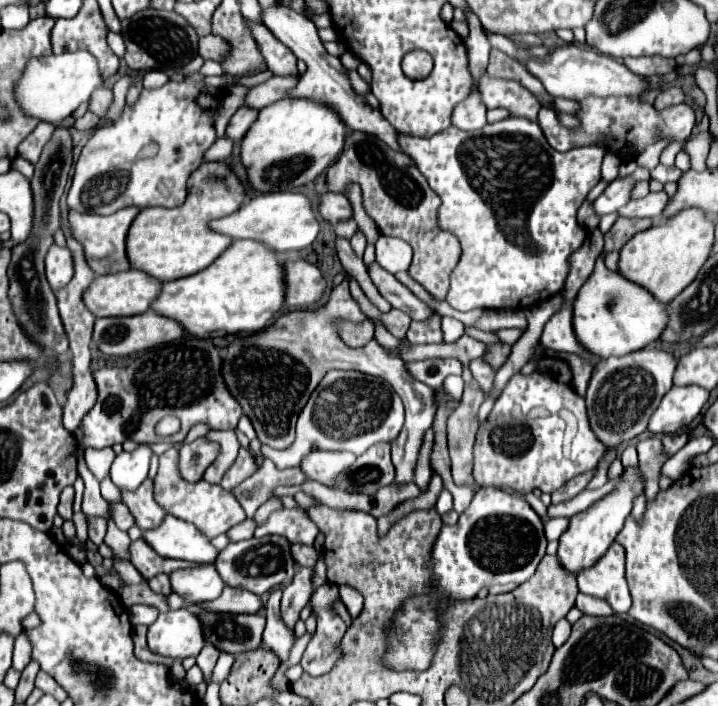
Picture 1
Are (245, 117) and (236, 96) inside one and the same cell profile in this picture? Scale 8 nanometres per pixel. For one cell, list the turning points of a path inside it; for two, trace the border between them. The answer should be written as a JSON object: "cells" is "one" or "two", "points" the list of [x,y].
{"cells":"two","points":[[225,135],[226,128],[228,127],[228,124],[230,123],[232,116],[234,116],[234,114],[238,110],[240,110],[242,106],[245,105]]}

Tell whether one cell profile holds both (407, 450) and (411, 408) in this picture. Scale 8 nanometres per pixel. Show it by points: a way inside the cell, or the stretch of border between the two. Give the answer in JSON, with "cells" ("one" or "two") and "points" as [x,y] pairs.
{"cells":"one","points":[[410,445]]}

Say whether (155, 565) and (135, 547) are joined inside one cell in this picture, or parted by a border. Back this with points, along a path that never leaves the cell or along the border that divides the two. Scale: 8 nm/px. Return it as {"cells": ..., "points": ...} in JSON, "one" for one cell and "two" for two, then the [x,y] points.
{"cells":"one","points":[[143,560]]}

